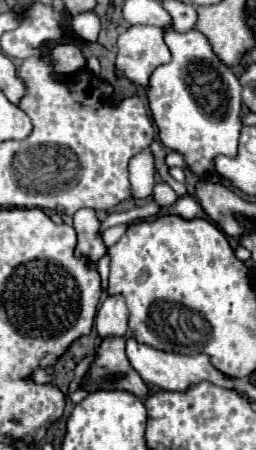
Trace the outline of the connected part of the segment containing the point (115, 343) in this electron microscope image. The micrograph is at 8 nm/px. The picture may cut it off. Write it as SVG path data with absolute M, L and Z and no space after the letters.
M104 338L100 350L84 376L80 388L94 390L128 390L138 398L148 396L148 386L132 368L126 356L126 338Z

